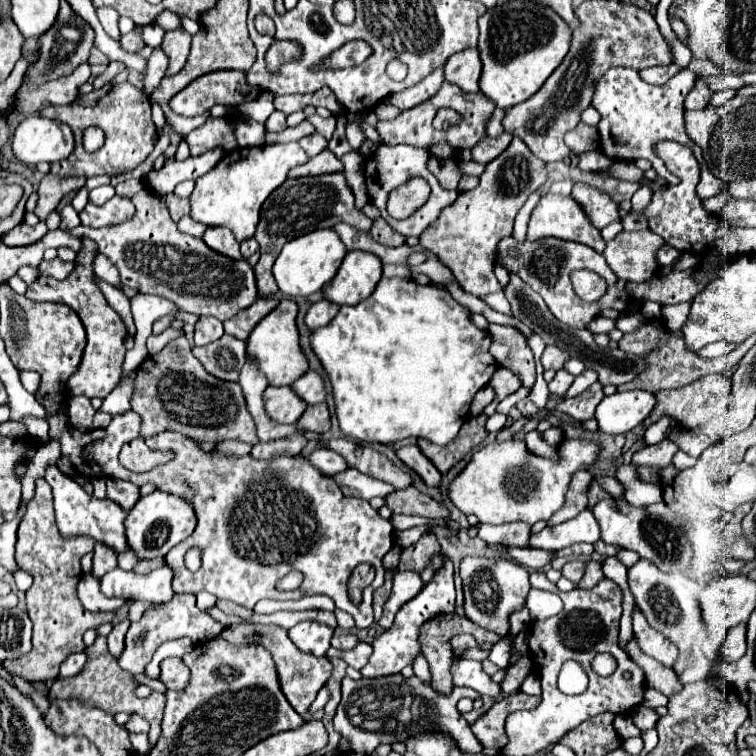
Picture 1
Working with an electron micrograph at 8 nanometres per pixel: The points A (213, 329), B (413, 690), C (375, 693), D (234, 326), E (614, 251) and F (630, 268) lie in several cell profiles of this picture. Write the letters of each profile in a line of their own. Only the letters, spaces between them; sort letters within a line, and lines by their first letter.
A
B C
D
E F

